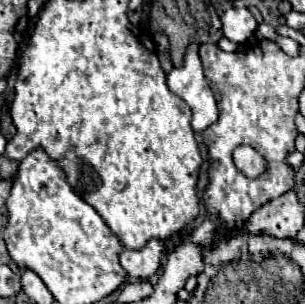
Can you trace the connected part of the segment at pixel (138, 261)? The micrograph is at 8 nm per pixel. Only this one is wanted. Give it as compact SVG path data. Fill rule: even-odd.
M151 239L143 249L123 249L121 255L121 267L127 271L133 279L149 279L157 273L161 259L163 259L163 241Z

